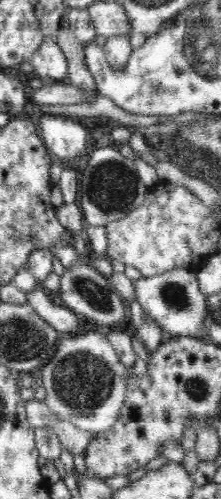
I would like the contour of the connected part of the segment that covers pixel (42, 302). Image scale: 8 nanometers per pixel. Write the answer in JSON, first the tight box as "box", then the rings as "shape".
{"box":[27,282,95,335],"shape":[[[41,282],[35,283],[33,290],[27,292],[27,303],[48,321],[60,334],[75,335],[81,333],[81,329],[95,329],[93,324],[84,323],[78,314],[67,306],[57,306],[47,298],[43,292]]]}

